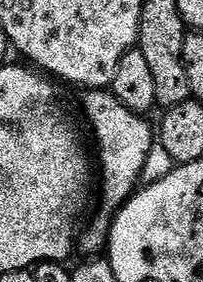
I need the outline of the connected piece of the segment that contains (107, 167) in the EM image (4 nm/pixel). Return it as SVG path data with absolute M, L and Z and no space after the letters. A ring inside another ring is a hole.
M91 89L84 97L85 117L93 128L93 137L97 140L97 157L101 160L101 205L105 209L99 210L97 218L84 226L79 245L89 255L97 255L100 249L102 252L106 248L114 211L122 209L142 184L143 163L147 163L147 155L151 155L153 150L155 129L145 122L146 118L142 114L129 110L109 89Z

